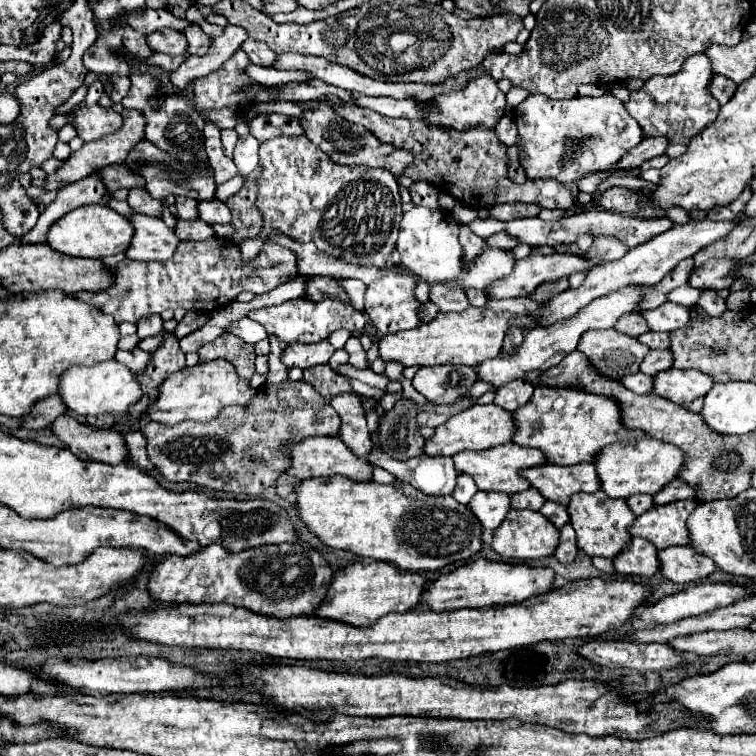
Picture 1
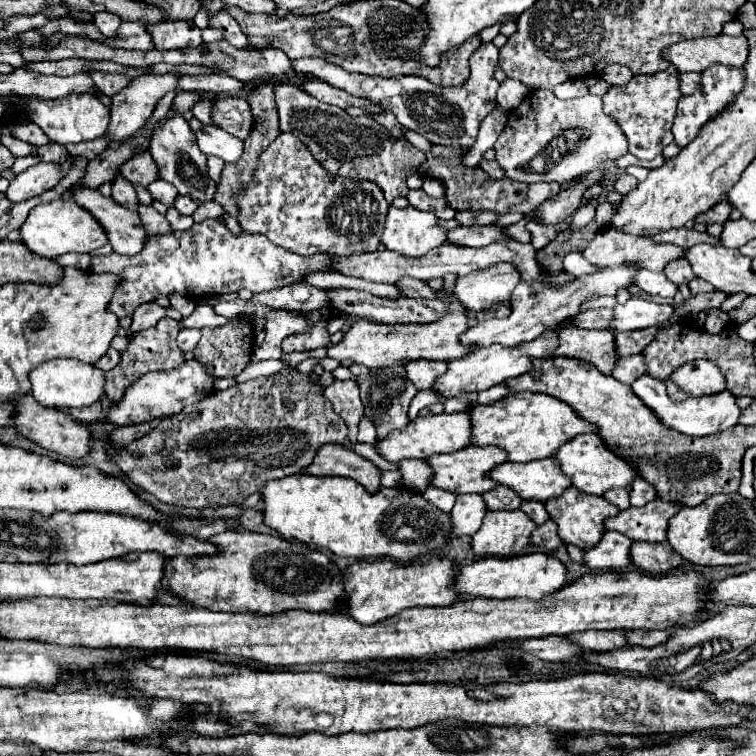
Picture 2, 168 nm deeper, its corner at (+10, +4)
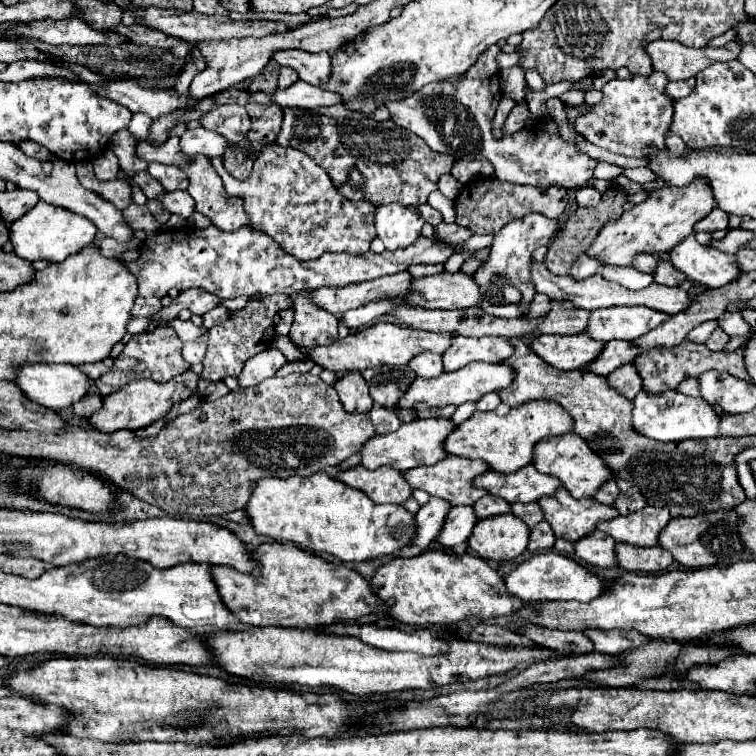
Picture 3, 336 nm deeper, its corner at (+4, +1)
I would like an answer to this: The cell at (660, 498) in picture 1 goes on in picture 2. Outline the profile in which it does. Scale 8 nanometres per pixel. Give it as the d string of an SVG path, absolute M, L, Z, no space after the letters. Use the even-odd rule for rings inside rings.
M641 477L635 479L627 487L627 491L631 495L631 505L635 505L635 507L643 507L645 503L649 503L657 497L657 491L653 491L653 485L649 485L647 481L641 481Z

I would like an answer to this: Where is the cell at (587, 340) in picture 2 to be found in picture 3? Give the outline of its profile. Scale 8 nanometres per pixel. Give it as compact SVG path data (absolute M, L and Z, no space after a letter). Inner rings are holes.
M581 332L575 336L539 336L529 346L541 360L557 370L579 370L589 364L605 344Z

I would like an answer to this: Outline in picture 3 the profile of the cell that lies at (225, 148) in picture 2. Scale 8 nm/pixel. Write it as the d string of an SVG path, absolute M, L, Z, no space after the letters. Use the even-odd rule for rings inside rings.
M195 128L195 130L187 130L181 140L179 140L183 154L187 156L195 156L195 154L203 154L203 156L221 156L227 142L223 140L223 136L219 136L217 132L205 130L205 128Z

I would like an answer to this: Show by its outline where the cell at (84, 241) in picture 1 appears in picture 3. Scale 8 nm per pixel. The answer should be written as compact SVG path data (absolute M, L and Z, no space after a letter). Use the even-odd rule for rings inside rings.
M37 202L27 214L23 214L19 220L15 220L9 226L9 240L13 244L13 252L29 262L35 260L63 262L67 256L91 244L95 236L97 236L97 228L87 218L73 212L65 212L65 208L51 206L45 202Z

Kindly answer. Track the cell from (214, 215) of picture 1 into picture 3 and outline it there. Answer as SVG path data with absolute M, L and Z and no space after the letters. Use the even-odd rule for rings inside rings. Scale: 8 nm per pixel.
M175 190L175 192L165 192L159 202L163 208L171 214L179 214L183 218L189 218L195 212L195 200L191 200L191 194L185 190Z

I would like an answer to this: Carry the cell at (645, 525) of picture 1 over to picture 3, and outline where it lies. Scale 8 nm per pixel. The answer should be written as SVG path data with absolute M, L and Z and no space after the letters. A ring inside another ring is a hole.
M645 506L639 512L601 522L597 528L607 532L615 542L627 542L633 546L655 546L659 532L667 526L669 520L671 514L667 512L667 508Z

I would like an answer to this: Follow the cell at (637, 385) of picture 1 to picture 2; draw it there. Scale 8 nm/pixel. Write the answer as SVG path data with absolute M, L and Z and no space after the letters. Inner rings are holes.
M641 375L637 381L633 381L633 391L635 395L649 407L653 413L661 419L665 427L671 427L683 435L695 435L695 437L705 437L713 435L719 431L725 431L733 425L739 423L741 417L741 407L737 405L737 397L725 389L725 393L715 393L715 395L703 395L703 397L687 397L685 401L673 401L665 395L665 381L657 381L649 375Z

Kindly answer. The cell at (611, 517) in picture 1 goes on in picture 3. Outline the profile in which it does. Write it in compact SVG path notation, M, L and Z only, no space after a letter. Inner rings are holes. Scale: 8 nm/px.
M559 488L553 496L543 496L537 502L545 520L551 524L557 538L577 542L591 534L601 520L613 520L619 512L613 506L595 502L593 498L575 500L565 488Z

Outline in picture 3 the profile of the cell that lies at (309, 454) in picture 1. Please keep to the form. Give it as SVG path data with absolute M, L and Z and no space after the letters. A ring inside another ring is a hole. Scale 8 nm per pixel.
M355 466L351 470L339 472L337 480L351 488L363 490L377 504L403 504L413 496L413 490L403 474L391 466L379 466L377 470Z

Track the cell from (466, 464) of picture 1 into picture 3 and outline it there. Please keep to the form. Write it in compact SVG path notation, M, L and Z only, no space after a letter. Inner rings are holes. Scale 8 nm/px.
M445 456L433 466L417 466L409 472L405 472L405 480L419 490L425 490L429 496L447 500L451 506L473 506L479 498L483 498L487 492L473 486L473 478L483 474L487 470L487 464L479 464L479 460L463 460L459 456Z

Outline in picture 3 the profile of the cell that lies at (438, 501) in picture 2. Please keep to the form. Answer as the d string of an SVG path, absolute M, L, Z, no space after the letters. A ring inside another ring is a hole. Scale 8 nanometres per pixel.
M431 498L429 504L421 506L419 512L415 514L415 524L417 524L417 532L415 532L415 540L411 540L413 546L419 546L421 550L427 550L433 540L439 534L439 528L443 526L443 520L449 512L449 504L441 498Z

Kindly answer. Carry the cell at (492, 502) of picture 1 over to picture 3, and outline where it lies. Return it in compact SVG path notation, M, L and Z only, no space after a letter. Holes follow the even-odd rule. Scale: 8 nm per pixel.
M467 506L451 508L451 512L447 514L447 520L443 522L443 528L437 536L437 544L445 546L445 548L453 548L453 546L467 542L475 524L477 524L477 518L475 518L473 508L467 508Z

